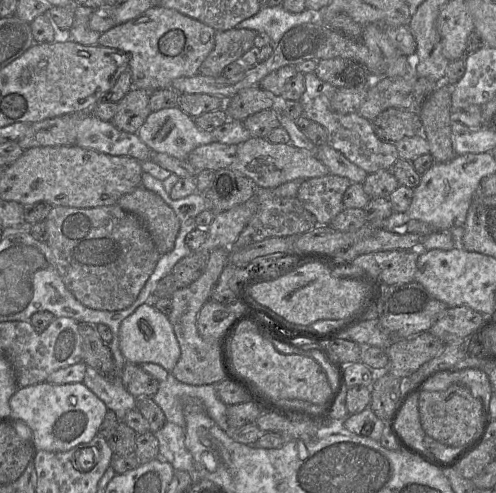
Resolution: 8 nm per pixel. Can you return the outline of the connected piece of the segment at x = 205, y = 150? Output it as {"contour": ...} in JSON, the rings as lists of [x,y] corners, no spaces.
{"contour":[[[211,142],[198,146],[188,155],[186,161],[197,171],[228,168],[234,162],[237,145]]]}

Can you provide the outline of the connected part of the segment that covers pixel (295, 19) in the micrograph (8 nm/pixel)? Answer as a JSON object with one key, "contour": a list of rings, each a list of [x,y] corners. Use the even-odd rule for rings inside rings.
{"contour":[[[263,5],[260,10],[250,18],[240,22],[236,27],[266,33],[275,45],[282,36],[292,27],[310,21],[321,21],[321,12],[313,12],[306,8],[301,12],[293,13],[285,10],[282,5]]]}

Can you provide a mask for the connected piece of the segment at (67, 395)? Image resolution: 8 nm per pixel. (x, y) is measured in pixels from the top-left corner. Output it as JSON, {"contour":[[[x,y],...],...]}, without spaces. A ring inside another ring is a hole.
{"contour":[[[48,382],[18,387],[9,400],[12,425],[24,422],[32,431],[34,454],[39,450],[65,452],[90,442],[96,435],[108,409],[83,383],[55,385]]]}

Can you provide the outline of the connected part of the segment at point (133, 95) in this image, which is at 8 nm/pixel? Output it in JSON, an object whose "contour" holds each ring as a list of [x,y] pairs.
{"contour":[[[133,87],[118,102],[118,110],[111,122],[122,131],[137,133],[152,112],[150,95],[151,92]]]}

